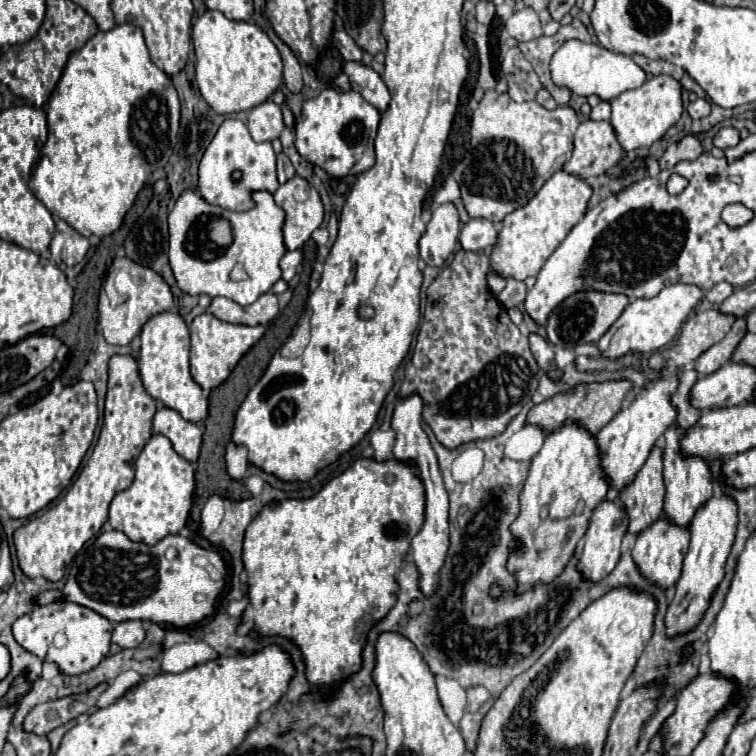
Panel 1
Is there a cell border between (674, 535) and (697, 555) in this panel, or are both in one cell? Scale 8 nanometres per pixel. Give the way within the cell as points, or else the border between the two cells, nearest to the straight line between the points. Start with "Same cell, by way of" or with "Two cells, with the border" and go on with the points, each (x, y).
Two cells, with the border (672, 590), (675, 588), (677, 581), (681, 576), (683, 561), (690, 545), (690, 528), (688, 528), (688, 526)

